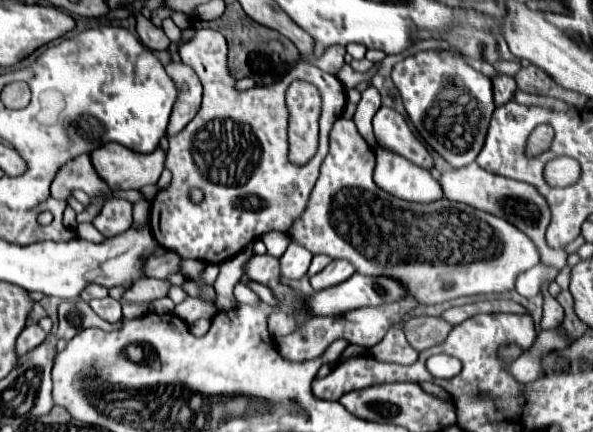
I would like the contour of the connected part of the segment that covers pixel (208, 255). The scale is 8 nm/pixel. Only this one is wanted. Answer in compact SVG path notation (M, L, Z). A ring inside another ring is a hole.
M200 29L200 31L196 31L194 39L188 41L188 43L184 43L184 45L180 47L180 59L182 59L184 63L188 63L188 65L196 71L196 75L200 77L200 81L202 81L202 85L204 85L204 99L202 99L202 107L200 107L200 111L196 113L196 117L194 117L178 135L174 135L174 137L168 139L168 141L170 141L170 151L168 151L168 157L166 157L166 167L168 167L170 173L172 173L172 181L170 181L170 185L168 185L166 189L158 191L158 195L152 199L152 207L150 207L150 227L152 227L152 233L154 233L156 241L158 241L164 249L176 251L176 253L178 253L180 257L184 257L184 259L190 257L190 259L198 259L198 261L206 261L206 263L216 263L216 265L220 265L220 263L232 259L234 255L238 255L238 253L246 247L246 243L252 241L254 237L260 237L260 235L264 235L264 233L268 233L268 231L282 231L282 233L286 233L286 231L290 229L290 223L292 223L292 221L304 211L304 207L306 207L306 199L310 197L310 191L312 191L312 187L314 187L319 176L321 163L329 151L329 133L334 125L334 121L338 119L338 115L342 115L344 105L346 105L344 85L338 81L338 77L334 77L334 75L330 75L330 73L324 73L324 71L318 71L318 67L310 67L310 65L304 63L304 61L300 61L298 67L294 67L294 71L290 71L290 75L286 75L286 79L280 79L278 83L274 83L274 85L270 85L270 87L252 87L250 91L238 93L238 91L234 91L234 81L230 79L230 73L228 73L228 67L226 67L226 53L228 53L228 51L226 51L226 39L224 39L222 33L218 33L218 31L214 31L214 29ZM292 81L308 81L308 83L316 85L318 91L320 91L320 97L322 97L318 150L315 156L310 160L310 163L308 163L308 165L302 165L302 167L292 165L292 163L288 161L289 114L284 97L286 97L286 89L290 87ZM192 189L200 189L200 191L204 193L204 199L202 199L200 203L194 203L194 201L190 199L190 191L192 191Z

